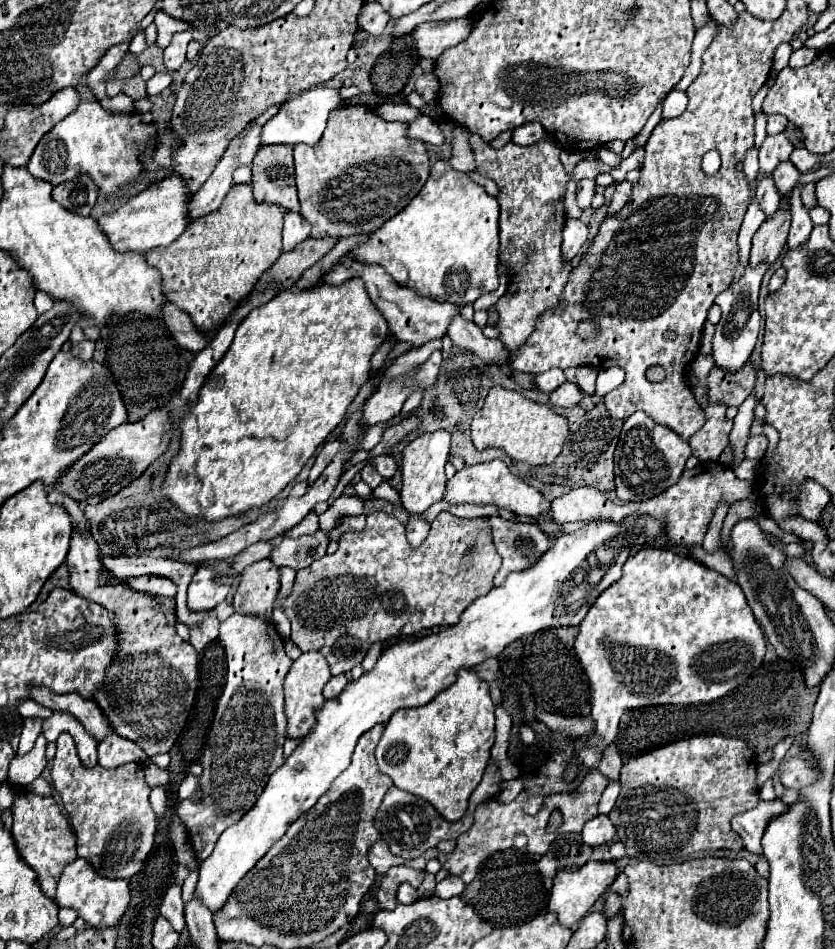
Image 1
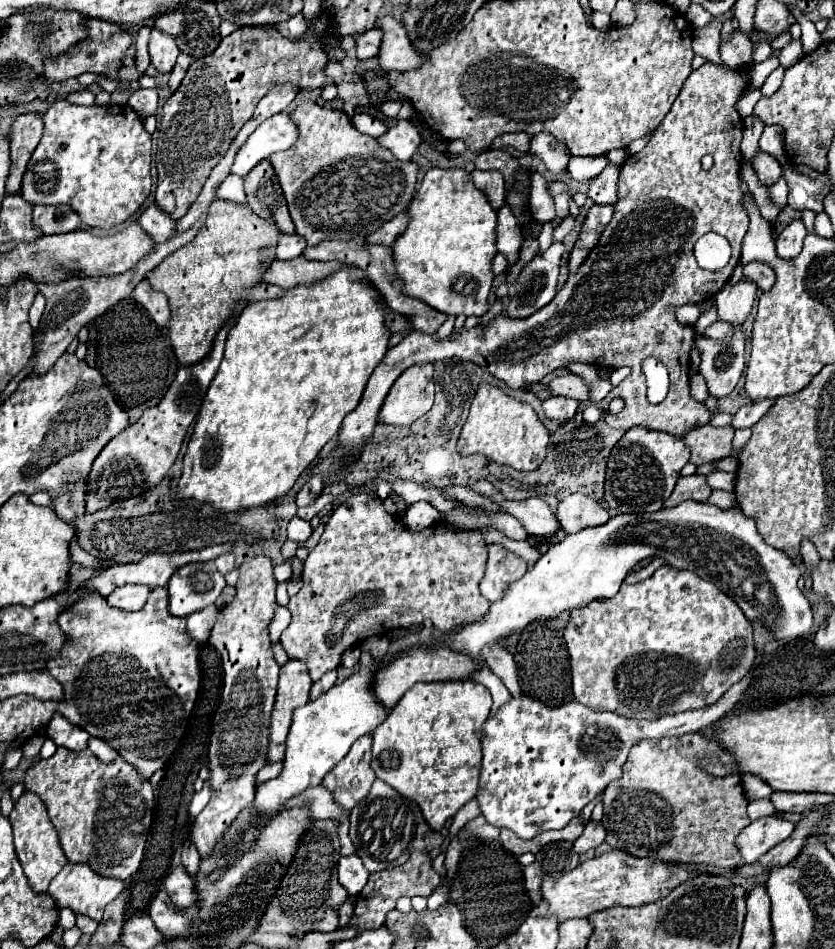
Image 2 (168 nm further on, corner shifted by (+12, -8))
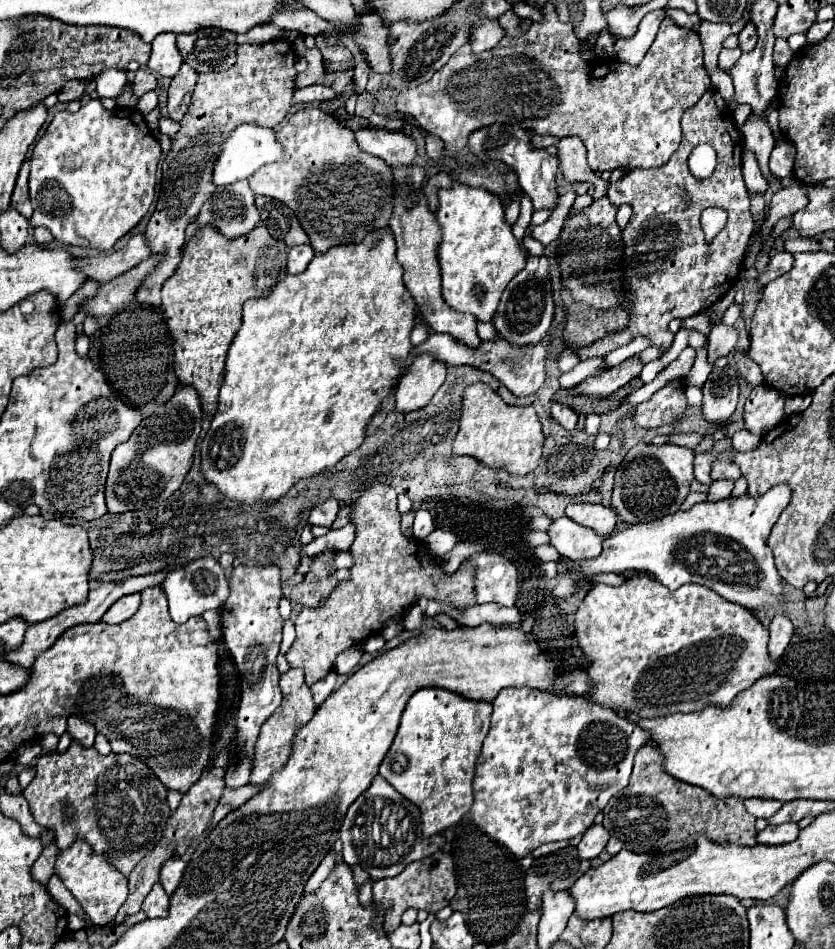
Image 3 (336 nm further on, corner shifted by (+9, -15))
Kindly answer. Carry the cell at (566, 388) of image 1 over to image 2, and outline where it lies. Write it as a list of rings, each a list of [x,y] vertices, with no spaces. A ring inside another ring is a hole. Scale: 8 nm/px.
[[[549,397],[543,401],[543,411],[549,419],[557,419],[557,421],[567,421],[573,419],[573,415],[577,413],[579,401],[575,399],[567,399],[567,397]]]

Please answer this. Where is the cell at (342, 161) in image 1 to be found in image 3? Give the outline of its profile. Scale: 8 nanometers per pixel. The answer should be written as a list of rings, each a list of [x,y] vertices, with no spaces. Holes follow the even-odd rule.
[[[302,108],[290,116],[276,136],[282,140],[284,156],[274,164],[262,166],[250,178],[250,188],[254,194],[272,196],[290,206],[316,252],[326,252],[328,248],[340,244],[356,244],[370,232],[388,228],[394,212],[394,172],[382,158],[360,150],[350,128],[342,126],[334,116],[322,112],[320,108]]]

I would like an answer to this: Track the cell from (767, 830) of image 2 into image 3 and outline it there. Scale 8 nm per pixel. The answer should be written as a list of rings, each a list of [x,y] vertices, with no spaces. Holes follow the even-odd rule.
[[[794,822],[788,824],[780,824],[780,826],[772,826],[768,824],[762,832],[758,832],[756,842],[758,844],[788,844],[792,840],[796,840],[800,828]]]

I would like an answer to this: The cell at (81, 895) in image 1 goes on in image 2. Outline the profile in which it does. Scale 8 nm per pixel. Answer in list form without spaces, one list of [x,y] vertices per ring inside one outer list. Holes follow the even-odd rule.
[[[65,863],[59,875],[49,885],[49,895],[57,901],[59,907],[69,907],[75,913],[83,913],[95,921],[101,921],[105,907],[123,891],[123,881],[99,877],[87,863]]]

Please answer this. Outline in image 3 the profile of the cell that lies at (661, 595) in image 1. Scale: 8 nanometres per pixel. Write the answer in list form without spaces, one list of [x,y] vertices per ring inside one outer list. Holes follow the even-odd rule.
[[[646,574],[632,576],[618,588],[594,584],[576,610],[574,632],[578,648],[588,660],[586,674],[592,684],[588,698],[624,718],[636,714],[646,720],[676,712],[700,712],[708,706],[726,706],[738,692],[750,688],[764,674],[774,672],[766,648],[768,630],[762,622],[748,608],[726,602],[700,584],[684,584],[670,592]]]

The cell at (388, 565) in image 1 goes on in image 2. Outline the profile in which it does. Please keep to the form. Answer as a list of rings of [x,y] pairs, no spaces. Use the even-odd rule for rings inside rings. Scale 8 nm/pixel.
[[[357,491],[357,493],[351,493],[351,495],[331,513],[329,521],[325,523],[325,531],[323,531],[323,535],[321,535],[317,547],[309,553],[309,557],[307,557],[307,561],[305,561],[305,565],[307,565],[307,567],[303,569],[303,583],[305,583],[305,585],[303,585],[303,589],[301,589],[297,595],[293,595],[293,597],[289,599],[291,623],[289,623],[289,627],[287,627],[287,629],[283,631],[283,635],[281,635],[281,645],[283,645],[283,649],[287,651],[289,657],[301,659],[301,661],[307,665],[311,679],[317,681],[323,673],[327,673],[327,671],[331,671],[331,669],[337,669],[337,667],[341,665],[341,653],[343,653],[347,647],[359,645],[361,641],[365,641],[367,637],[371,637],[373,631],[375,631],[375,635],[381,635],[381,633],[385,633],[387,629],[393,629],[393,627],[419,625],[419,623],[423,623],[427,617],[433,621],[433,625],[435,625],[437,629],[443,629],[443,631],[445,631],[445,629],[451,629],[451,627],[455,627],[455,625],[459,625],[459,623],[463,623],[463,621],[479,621],[479,617],[485,617],[485,615],[487,615],[487,609],[491,607],[491,603],[489,603],[485,597],[481,597],[481,593],[479,593],[479,581],[481,581],[481,577],[483,577],[485,563],[487,563],[487,545],[485,545],[481,533],[477,533],[477,531],[473,531],[473,533],[457,531],[457,529],[451,529],[449,525],[443,525],[443,523],[439,523],[439,525],[435,525],[435,527],[431,527],[431,529],[427,529],[427,531],[411,533],[411,531],[407,531],[407,529],[403,527],[401,521],[397,521],[391,513],[385,511],[383,501],[377,497],[377,493],[373,493],[373,491]]]

